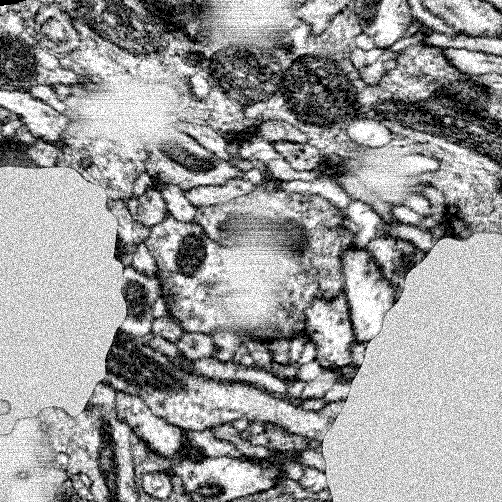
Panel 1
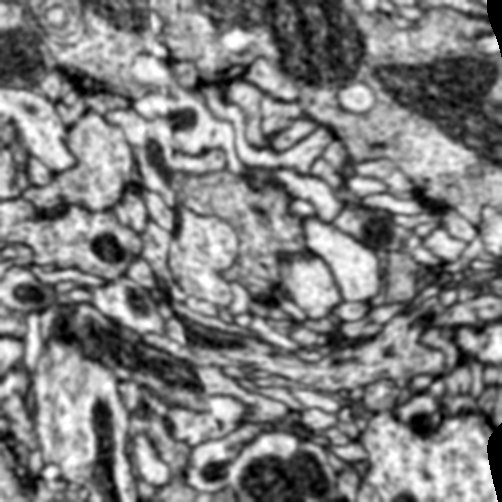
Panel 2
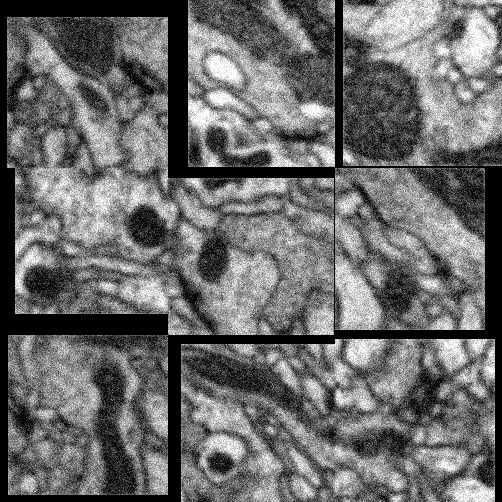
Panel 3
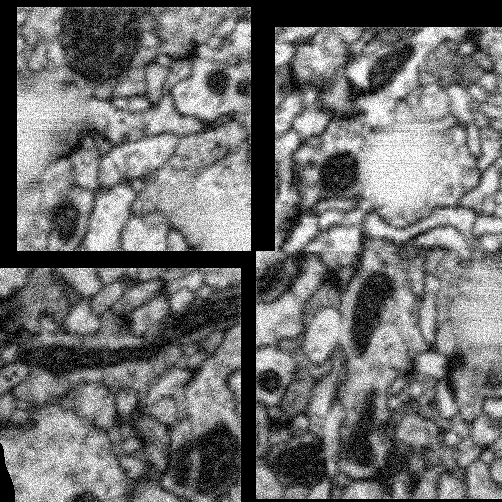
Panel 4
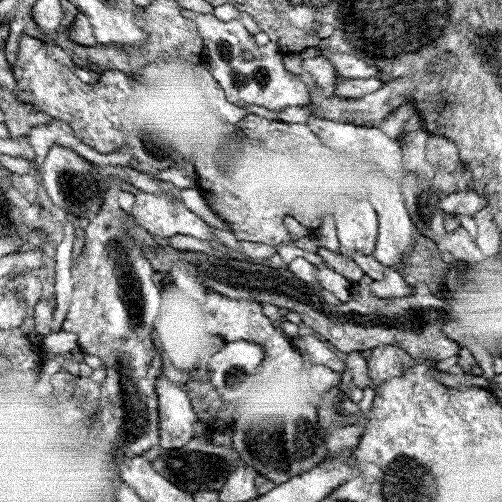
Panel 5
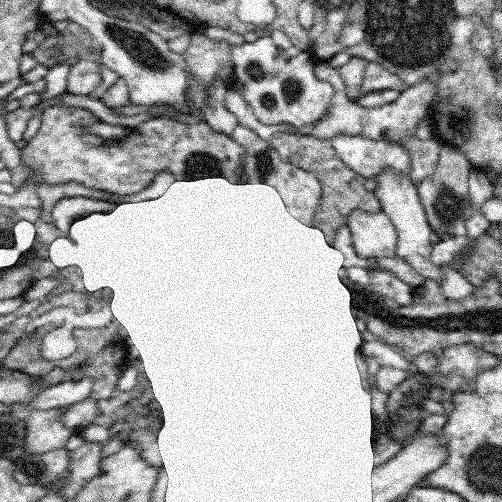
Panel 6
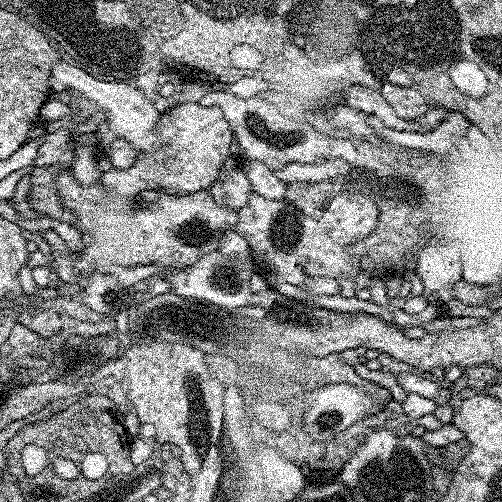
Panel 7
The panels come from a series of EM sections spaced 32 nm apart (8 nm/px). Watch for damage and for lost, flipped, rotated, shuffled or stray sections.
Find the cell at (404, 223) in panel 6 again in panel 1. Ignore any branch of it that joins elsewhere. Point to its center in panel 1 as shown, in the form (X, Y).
(372, 312)

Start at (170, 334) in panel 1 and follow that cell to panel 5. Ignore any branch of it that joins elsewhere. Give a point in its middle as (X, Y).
(227, 237)

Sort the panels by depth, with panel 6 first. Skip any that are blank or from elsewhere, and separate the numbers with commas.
6, 4, 5, 3, 2, 7, 1

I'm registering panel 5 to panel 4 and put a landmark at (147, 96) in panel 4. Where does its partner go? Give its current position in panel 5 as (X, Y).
(336, 84)

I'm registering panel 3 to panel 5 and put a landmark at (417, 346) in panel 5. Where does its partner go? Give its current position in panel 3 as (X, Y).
(370, 472)

